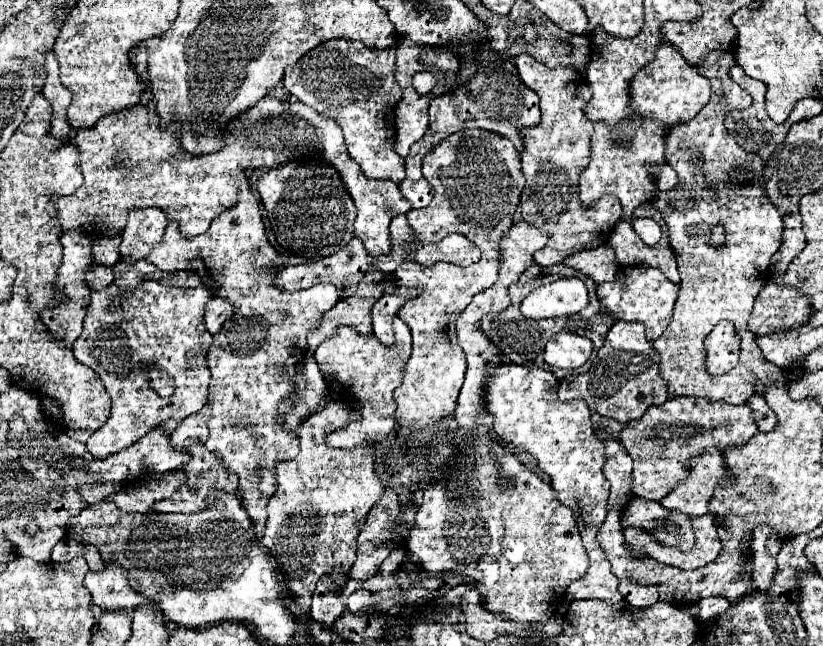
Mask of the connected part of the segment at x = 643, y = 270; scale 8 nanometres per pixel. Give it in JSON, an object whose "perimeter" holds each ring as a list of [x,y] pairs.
{"perimeter":[[[621,265],[617,269],[615,281],[597,285],[601,313],[619,321],[623,319],[623,321],[643,323],[645,333],[651,341],[655,341],[655,337],[661,337],[665,327],[669,325],[677,295],[679,295],[679,285],[673,285],[659,269],[643,267],[643,265],[627,265],[627,267]]]}

